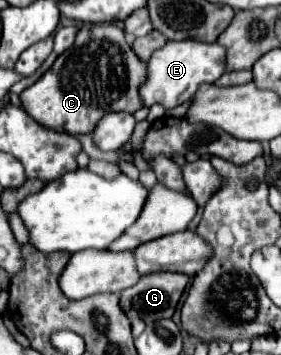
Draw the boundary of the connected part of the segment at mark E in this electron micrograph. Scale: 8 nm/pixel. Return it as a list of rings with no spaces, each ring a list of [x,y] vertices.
[[[181,40],[181,42],[167,42],[163,48],[153,52],[151,60],[147,62],[149,76],[147,82],[141,86],[141,98],[145,106],[163,104],[165,108],[175,108],[189,100],[201,84],[213,84],[225,72],[225,56],[227,50],[213,42],[199,42],[199,40]]]

